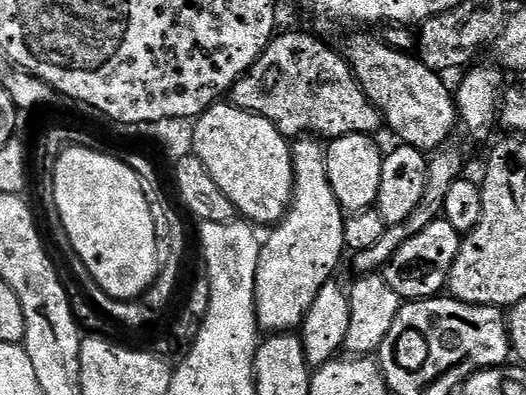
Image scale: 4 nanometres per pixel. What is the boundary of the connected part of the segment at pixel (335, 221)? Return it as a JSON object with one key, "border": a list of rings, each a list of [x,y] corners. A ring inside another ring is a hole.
{"border":[[[308,134],[299,137],[292,144],[292,165],[296,170],[294,203],[263,241],[256,275],[256,323],[268,334],[299,329],[318,290],[335,277],[332,275],[346,253],[346,213],[330,184],[325,145]]]}

